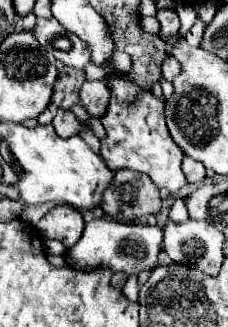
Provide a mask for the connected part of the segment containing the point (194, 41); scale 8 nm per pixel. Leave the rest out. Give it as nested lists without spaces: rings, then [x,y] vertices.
[[[197,19],[197,23],[189,29],[189,33],[185,35],[185,39],[189,41],[189,45],[193,45],[193,47],[199,47],[199,43],[201,43],[201,37],[203,37],[203,31],[205,31],[205,23],[201,21],[201,19]]]

